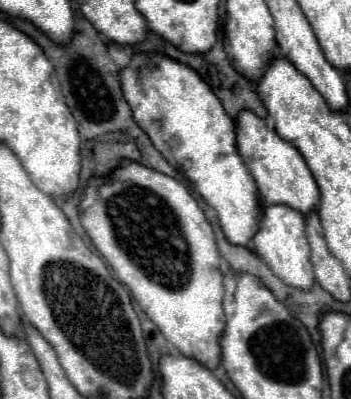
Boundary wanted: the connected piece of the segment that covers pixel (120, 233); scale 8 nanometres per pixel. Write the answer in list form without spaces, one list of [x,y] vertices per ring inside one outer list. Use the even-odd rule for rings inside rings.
[[[121,162],[121,166],[109,178],[93,178],[89,182],[89,186],[87,186],[87,190],[85,190],[83,198],[81,198],[79,208],[81,208],[81,224],[83,224],[85,232],[91,236],[95,248],[111,264],[111,268],[113,268],[115,276],[119,278],[119,282],[129,286],[135,302],[159,326],[165,340],[171,346],[175,346],[183,356],[197,360],[199,364],[203,364],[209,370],[215,370],[219,366],[219,362],[221,362],[221,346],[219,346],[219,342],[221,342],[221,336],[223,336],[223,330],[225,330],[225,314],[223,314],[223,306],[221,306],[221,300],[223,300],[223,274],[219,270],[219,252],[217,252],[217,242],[215,242],[211,224],[207,222],[203,210],[199,208],[195,198],[187,192],[187,188],[183,184],[179,184],[175,178],[165,176],[161,172],[153,172],[151,168],[145,168],[145,166],[137,164],[137,162]]]

